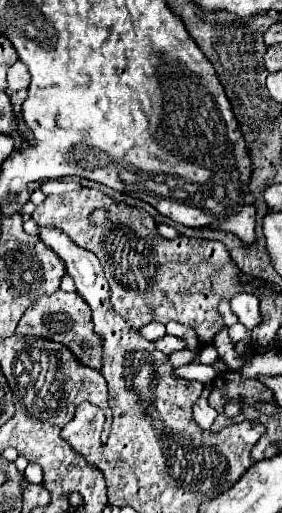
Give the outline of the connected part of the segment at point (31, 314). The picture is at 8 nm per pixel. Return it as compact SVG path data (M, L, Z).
M58 289L54 295L40 297L34 303L34 307L30 307L24 313L24 317L20 319L16 335L36 335L36 337L64 343L80 363L100 369L102 343L100 343L100 337L94 333L92 315L88 311L88 305L84 303L84 299L78 293L64 293Z

